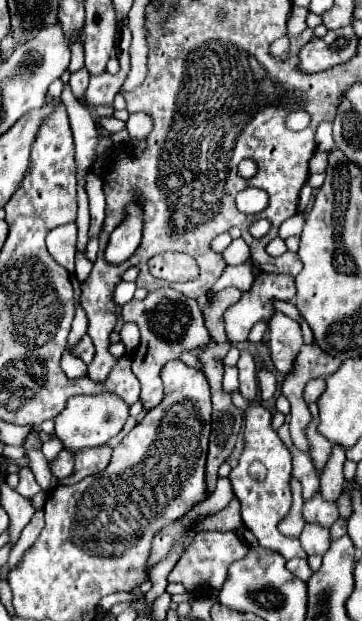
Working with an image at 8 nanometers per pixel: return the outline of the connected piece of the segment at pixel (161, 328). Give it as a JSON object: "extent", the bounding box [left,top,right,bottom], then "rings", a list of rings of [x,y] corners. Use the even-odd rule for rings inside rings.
{"extent":[122,288,212,410],"rings":[[[160,288],[154,292],[148,292],[144,300],[130,300],[122,306],[122,320],[134,322],[140,330],[140,344],[132,356],[132,372],[142,384],[140,400],[144,402],[144,408],[150,410],[158,406],[164,398],[164,386],[160,380],[160,370],[166,362],[178,360],[184,352],[206,348],[212,340],[208,330],[204,328],[202,310],[198,308],[196,300],[186,298],[184,294],[172,290],[172,288]]]}

